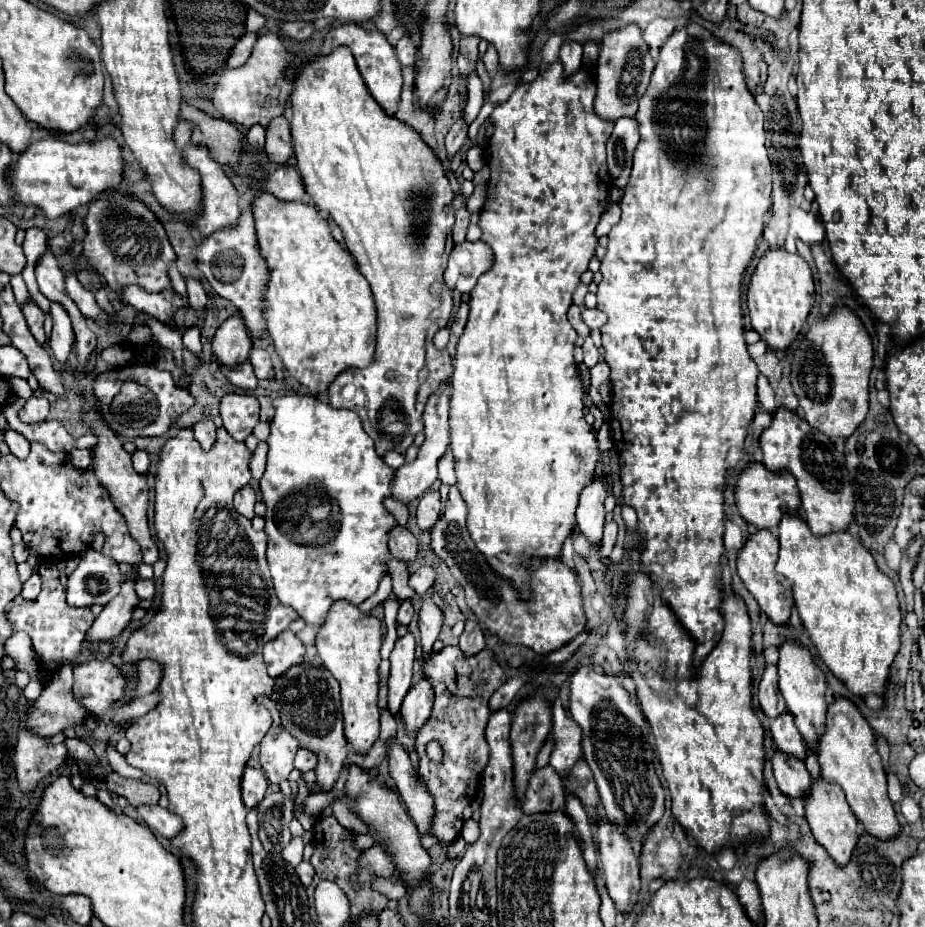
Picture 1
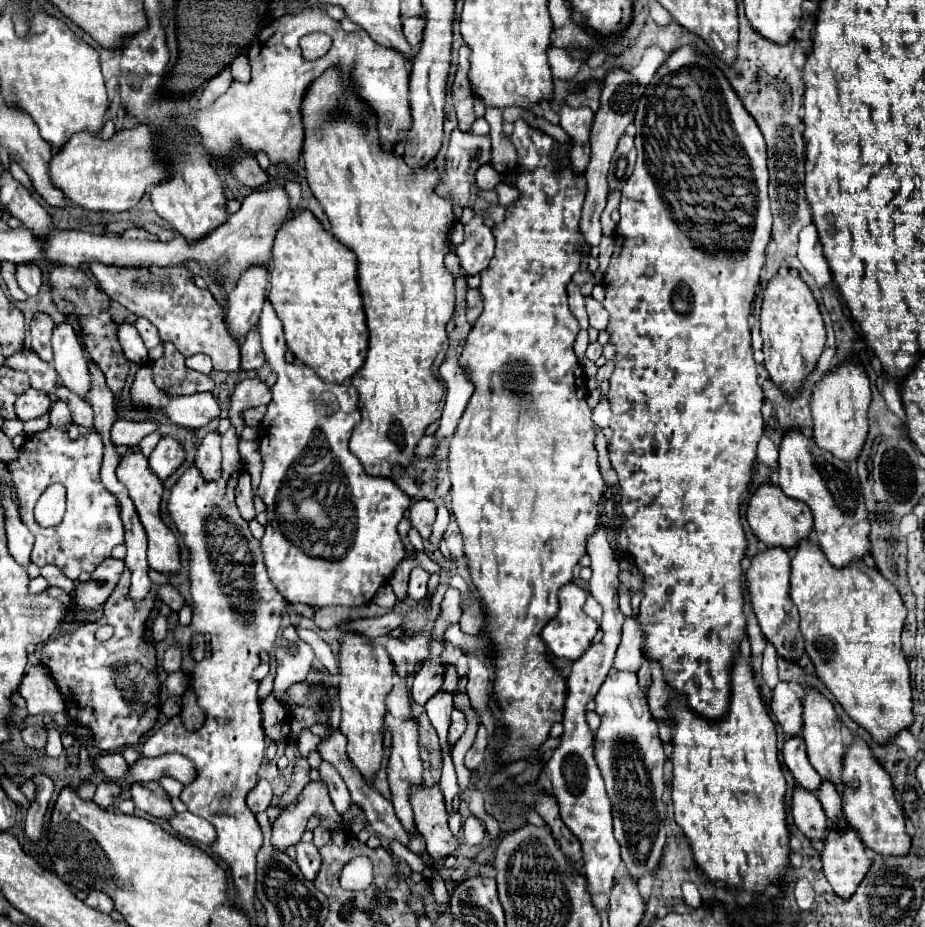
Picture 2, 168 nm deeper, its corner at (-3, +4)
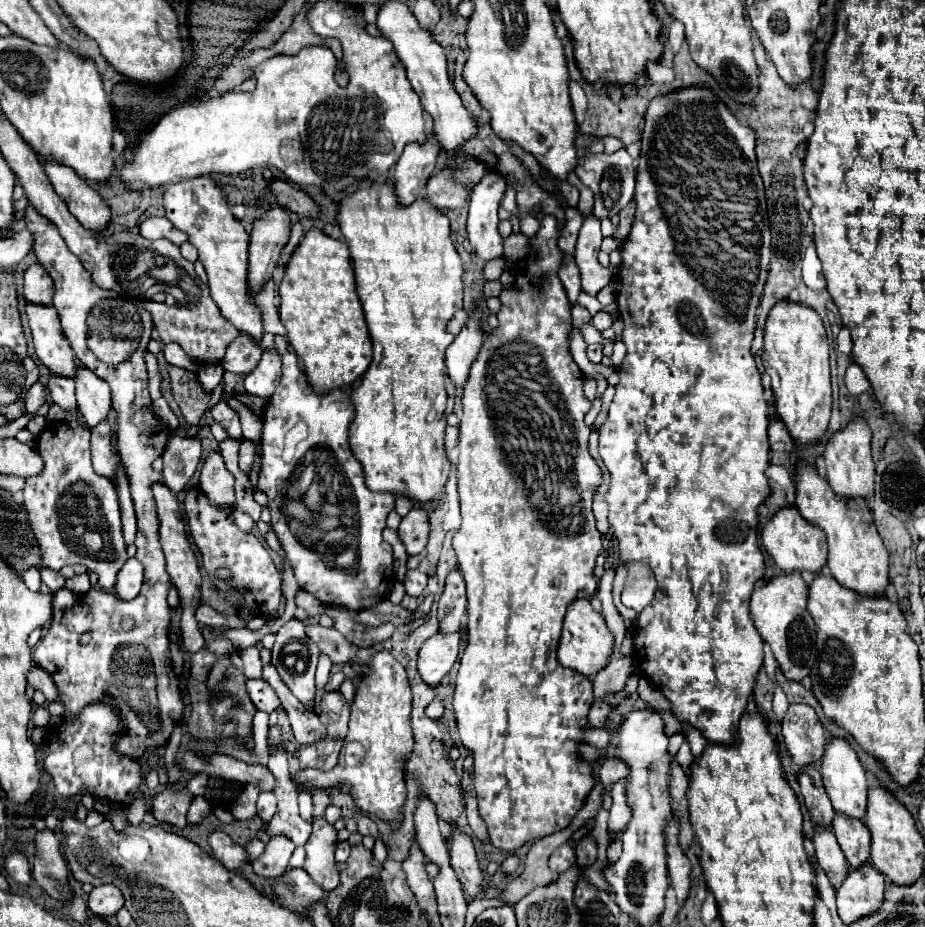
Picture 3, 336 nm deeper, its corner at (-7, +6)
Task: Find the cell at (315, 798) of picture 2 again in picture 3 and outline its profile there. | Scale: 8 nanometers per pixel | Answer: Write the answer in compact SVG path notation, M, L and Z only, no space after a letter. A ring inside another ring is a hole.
M277 836L271 838L263 850L263 854L259 858L255 858L253 862L253 870L257 876L261 878L277 878L281 876L287 866L289 866L289 858L291 858L291 850L293 850L293 842L285 836Z

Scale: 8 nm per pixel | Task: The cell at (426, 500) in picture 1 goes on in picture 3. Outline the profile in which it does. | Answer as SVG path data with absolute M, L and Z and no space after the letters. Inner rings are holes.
M413 508L399 524L397 534L405 546L405 552L409 556L419 554L427 546L429 538L429 522L427 522L427 512L423 508Z

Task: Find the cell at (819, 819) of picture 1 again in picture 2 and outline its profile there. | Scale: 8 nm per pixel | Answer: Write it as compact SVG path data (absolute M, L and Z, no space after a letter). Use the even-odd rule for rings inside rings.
M831 824L825 834L821 862L829 884L841 898L849 898L855 892L871 866L857 832L851 826L841 828L839 824Z

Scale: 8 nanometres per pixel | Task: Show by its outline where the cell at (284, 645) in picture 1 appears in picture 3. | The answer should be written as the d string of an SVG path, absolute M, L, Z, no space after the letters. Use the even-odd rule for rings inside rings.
M309 664L307 672L301 676L293 676L293 682L289 686L289 690L295 694L295 698L309 708L311 712L315 712L315 692L317 692L317 684L315 684L315 664Z

